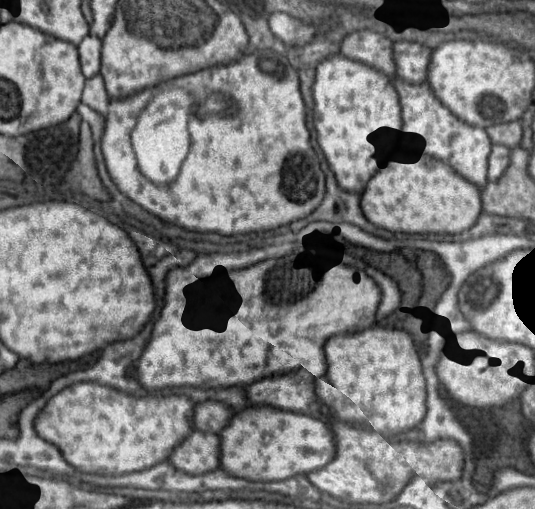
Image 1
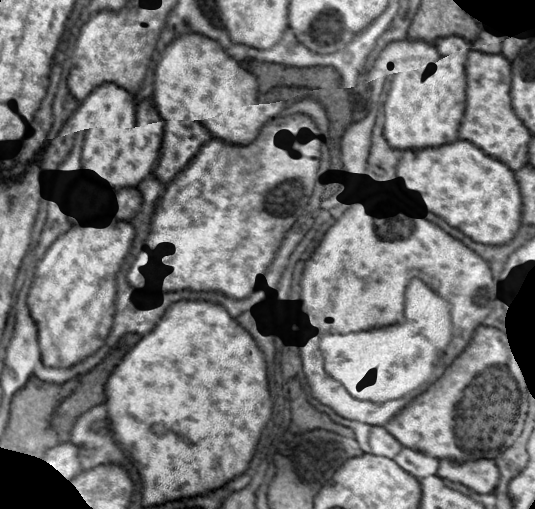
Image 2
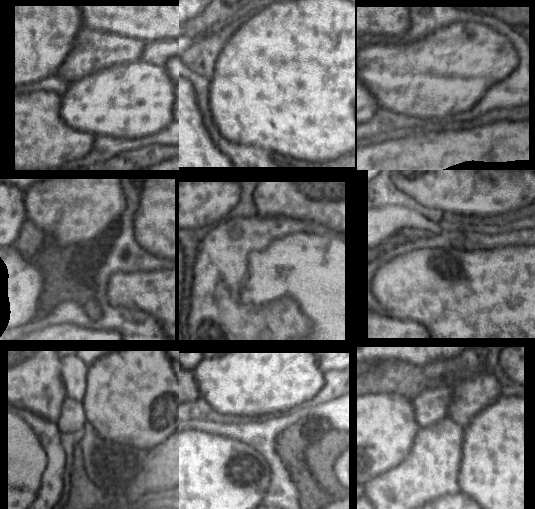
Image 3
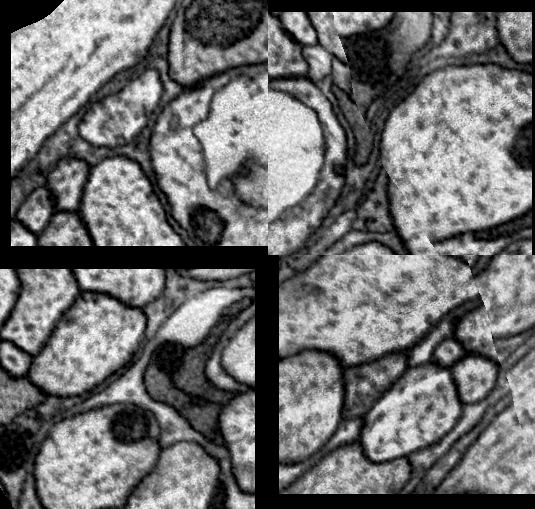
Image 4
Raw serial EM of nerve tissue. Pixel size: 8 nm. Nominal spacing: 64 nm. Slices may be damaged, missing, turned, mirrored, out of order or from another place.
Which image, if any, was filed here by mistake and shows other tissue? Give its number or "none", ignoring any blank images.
none

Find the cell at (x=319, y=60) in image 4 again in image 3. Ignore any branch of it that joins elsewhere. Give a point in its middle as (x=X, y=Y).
(x=74, y=417)

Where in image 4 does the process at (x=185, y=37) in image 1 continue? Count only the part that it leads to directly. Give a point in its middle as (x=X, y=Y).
(x=259, y=25)

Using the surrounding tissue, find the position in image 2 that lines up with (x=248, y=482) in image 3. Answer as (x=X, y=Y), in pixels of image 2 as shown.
(x=313, y=33)

